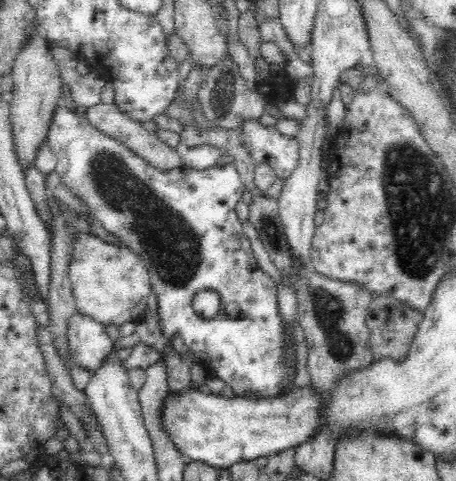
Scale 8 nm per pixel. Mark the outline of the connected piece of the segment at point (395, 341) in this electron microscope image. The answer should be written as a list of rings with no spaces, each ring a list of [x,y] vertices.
[[[386,294],[372,296],[365,319],[366,326],[370,329],[369,349],[372,352],[373,360],[382,360],[382,358],[405,360],[422,318],[422,312],[392,296]]]

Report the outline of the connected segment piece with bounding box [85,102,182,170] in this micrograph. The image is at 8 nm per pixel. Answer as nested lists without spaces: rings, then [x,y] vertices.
[[[98,102],[98,104],[88,106],[85,117],[94,128],[116,138],[118,141],[122,141],[122,144],[138,153],[140,157],[144,157],[144,161],[148,161],[148,163],[156,167],[156,169],[175,169],[176,167],[182,166],[181,148],[175,149],[174,147],[168,146],[165,142],[162,142],[154,132],[147,131],[140,125],[140,122],[132,120],[126,113],[120,112],[116,103]]]

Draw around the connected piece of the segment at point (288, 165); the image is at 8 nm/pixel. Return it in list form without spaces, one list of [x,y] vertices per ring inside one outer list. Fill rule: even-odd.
[[[258,119],[243,122],[241,141],[251,154],[254,166],[266,162],[277,178],[286,180],[299,161],[299,141],[284,136],[274,126],[263,126]]]

